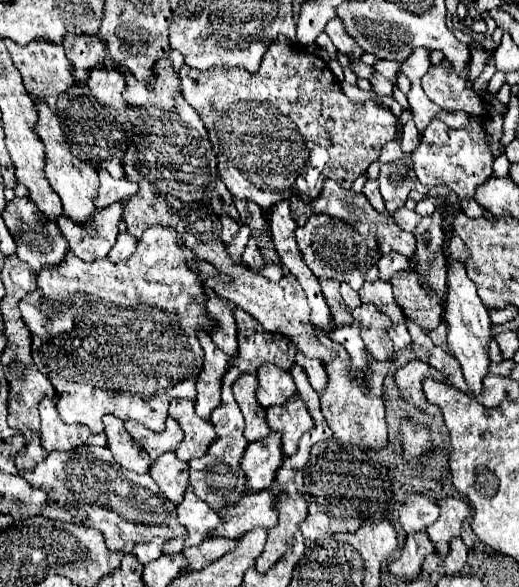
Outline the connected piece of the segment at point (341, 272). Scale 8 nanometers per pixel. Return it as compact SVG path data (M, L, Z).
M327 214L309 216L305 226L299 226L295 230L295 240L305 264L313 270L315 276L327 276L339 282L347 282L353 290L359 290L363 286L367 268L373 266L381 256L377 252L379 248L373 234L369 234L365 240L359 242L359 232L353 226Z

